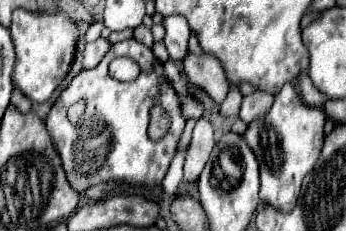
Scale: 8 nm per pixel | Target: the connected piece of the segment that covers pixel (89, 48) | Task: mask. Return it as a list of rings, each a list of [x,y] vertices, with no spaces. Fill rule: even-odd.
[[[102,37],[94,43],[86,43],[82,69],[94,69],[100,63],[100,59],[106,55],[108,49],[110,49],[110,43],[108,43],[108,39],[102,39]]]

